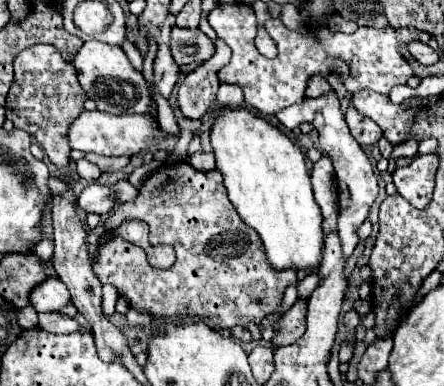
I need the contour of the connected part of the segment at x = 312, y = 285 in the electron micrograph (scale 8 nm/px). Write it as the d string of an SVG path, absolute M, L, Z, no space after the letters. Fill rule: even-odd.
M308 275L306 279L302 279L302 281L298 283L298 287L296 287L296 289L298 289L298 299L302 299L302 301L304 301L304 299L308 299L308 297L310 297L310 293L316 289L318 279L320 279L318 275Z

